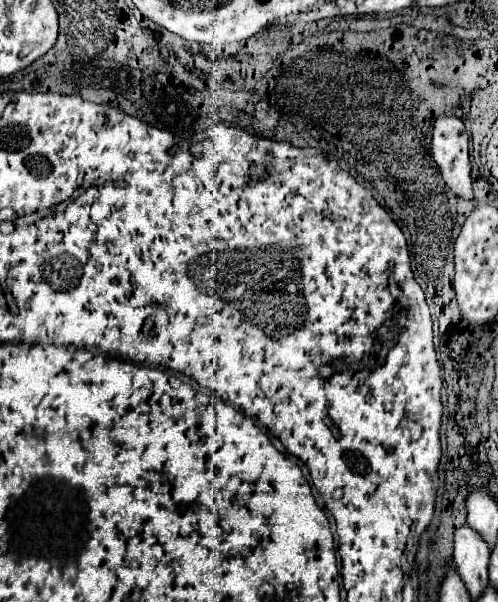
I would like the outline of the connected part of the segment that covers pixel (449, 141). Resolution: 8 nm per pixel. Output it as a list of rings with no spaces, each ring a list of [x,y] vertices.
[[[439,115],[431,131],[431,153],[439,165],[443,181],[453,193],[469,199],[471,189],[471,163],[469,163],[469,137],[459,117]]]

